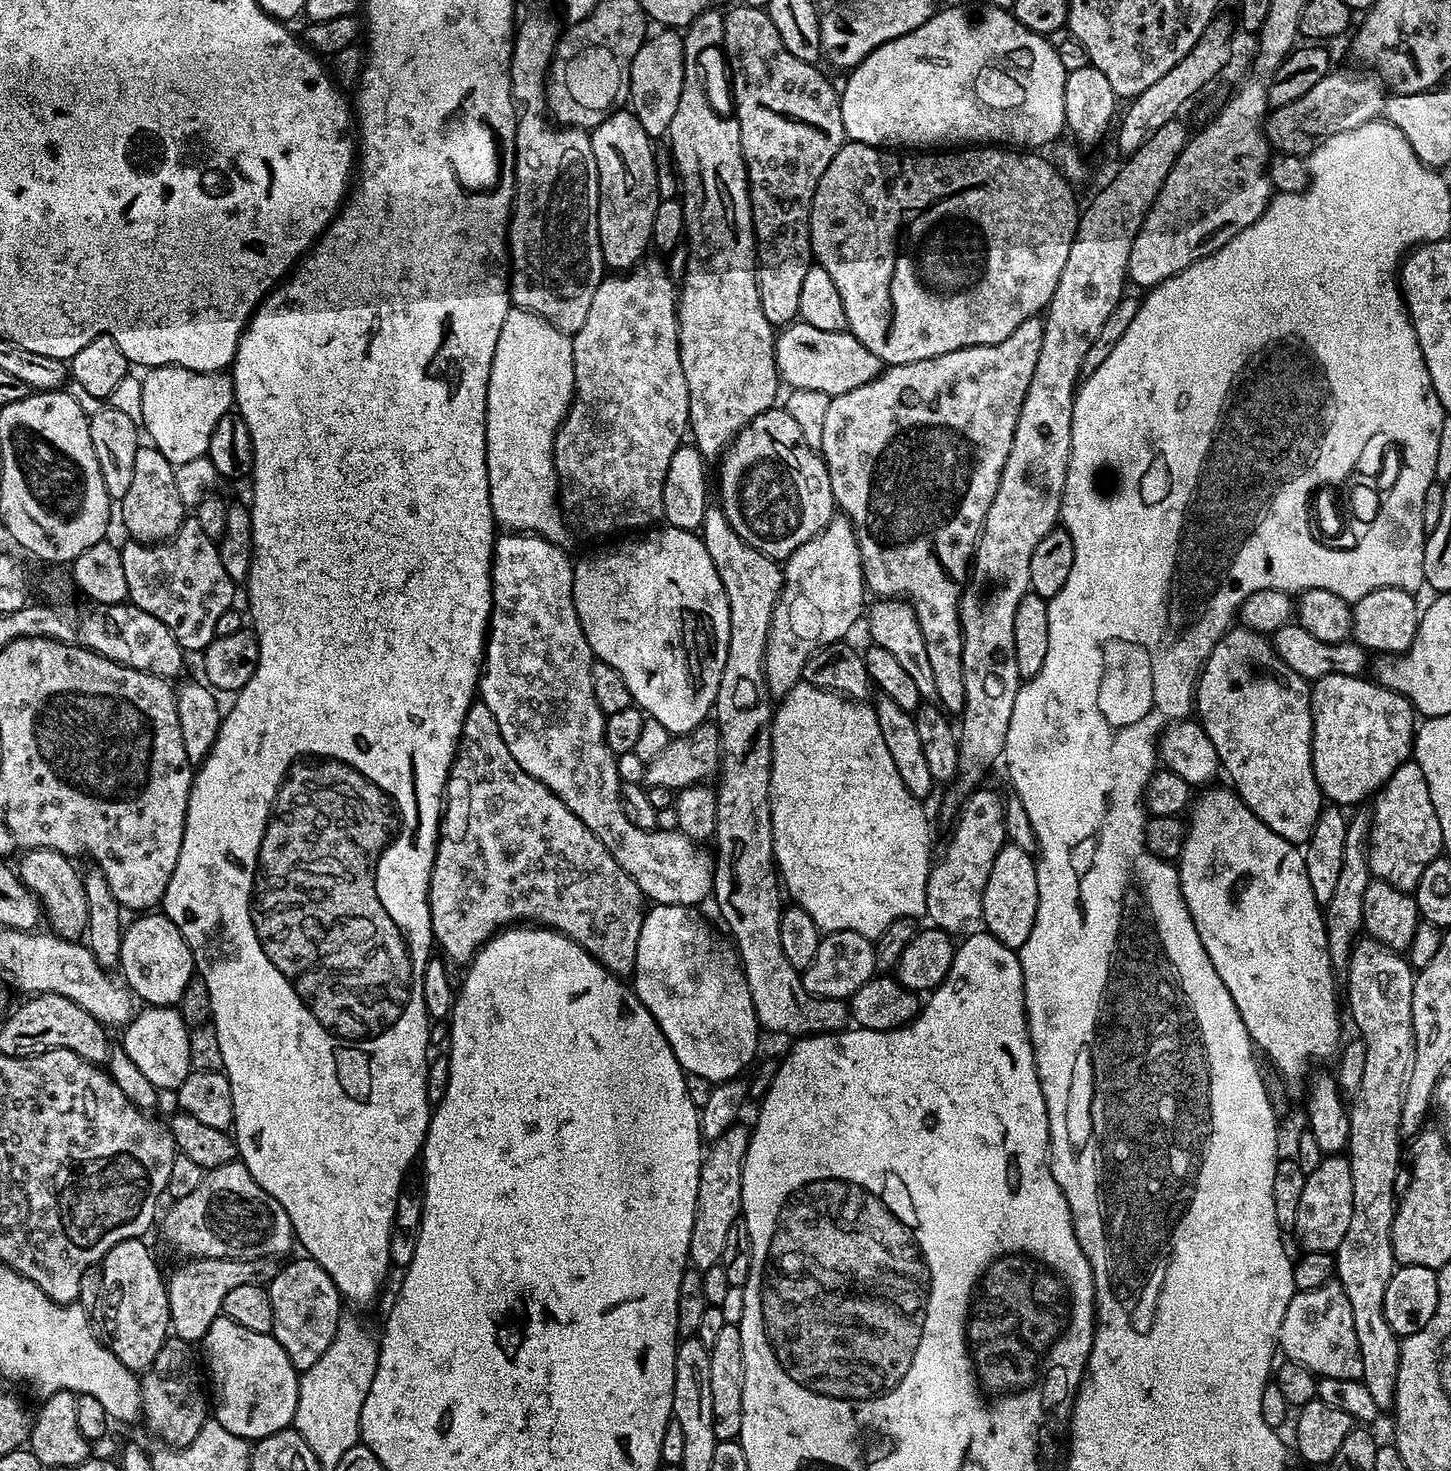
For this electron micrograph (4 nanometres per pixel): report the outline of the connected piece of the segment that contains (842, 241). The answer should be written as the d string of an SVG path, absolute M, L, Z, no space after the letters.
M845 142L838 150L838 154L834 154L830 166L826 166L826 174L822 174L822 178L814 190L812 209L810 210L812 254L815 263L820 264L822 270L826 270L826 274L830 274L830 278L834 278L834 286L838 288L838 294L842 296L842 306L846 308L847 331L852 332L854 338L858 338L858 342L862 342L862 346L866 346L866 350L870 350L870 354L878 354L878 358L885 365L913 364L922 362L926 358L938 358L938 354L950 354L954 350L962 350L970 346L997 344L1002 342L1002 338L1010 338L1010 334L1014 334L1014 330L1018 330L1018 326L1022 326L1022 322L1039 317L1047 309L1050 298L1058 286L1058 278L1062 278L1062 269L1066 267L1066 258L1070 255L1070 246L1074 242L1076 223L1080 221L1078 204L1076 208L1076 196L1072 193L1071 187L1073 188L1073 185L1069 183L1064 173L1053 161L1051 164L1050 161L1043 160L1040 154L1033 154L1028 150L1009 150L1004 146L968 146L963 150L932 150L927 154L901 154L896 150L872 148L868 144Z

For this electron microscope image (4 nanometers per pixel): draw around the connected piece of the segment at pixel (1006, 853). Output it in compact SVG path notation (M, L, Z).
M1005 843L1004 848L998 850L998 858L994 858L994 866L990 866L990 878L986 878L986 890L982 894L983 927L1007 948L1019 950L1026 942L1026 938L1030 938L1030 930L1034 930L1034 918L1037 910L1038 878L1036 877L1036 860L1033 853L1027 848L1019 848L1017 844Z

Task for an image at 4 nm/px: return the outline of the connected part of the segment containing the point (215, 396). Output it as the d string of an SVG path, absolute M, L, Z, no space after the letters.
M167 364L149 368L139 377L142 386L142 432L174 466L207 456L210 434L226 413L233 411L232 377L227 371L195 372Z

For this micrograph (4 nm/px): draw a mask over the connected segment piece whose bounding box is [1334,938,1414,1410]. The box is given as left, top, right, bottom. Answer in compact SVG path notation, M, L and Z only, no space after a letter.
M1371 938L1357 939L1356 945L1352 947L1352 953L1348 959L1346 969L1348 975L1348 996L1346 992L1346 1012L1352 1015L1352 1020L1356 1023L1359 1039L1364 1041L1366 1046L1366 1067L1362 1074L1362 1083L1358 1085L1354 1095L1350 1100L1348 1117L1350 1118L1350 1138L1346 1155L1350 1162L1350 1178L1354 1178L1354 1210L1350 1214L1350 1227L1346 1230L1346 1235L1342 1237L1342 1246L1335 1250L1335 1279L1346 1290L1346 1298L1350 1298L1350 1314L1354 1314L1354 1334L1358 1334L1358 1350L1362 1354L1362 1370L1364 1371L1362 1381L1366 1389L1370 1390L1370 1395L1380 1410L1391 1409L1396 1399L1396 1375L1398 1374L1398 1362L1400 1361L1400 1340L1394 1330L1384 1317L1384 1299L1386 1298L1386 1286L1390 1282L1394 1269L1397 1267L1396 1259L1392 1253L1392 1223L1398 1203L1398 1188L1396 1192L1396 1175L1400 1172L1400 1143L1402 1137L1400 1134L1400 1118L1402 1116L1402 1102L1404 1101L1404 1091L1410 1078L1410 1070L1414 1066L1414 969L1407 959L1401 953L1390 950L1382 946L1378 941Z

